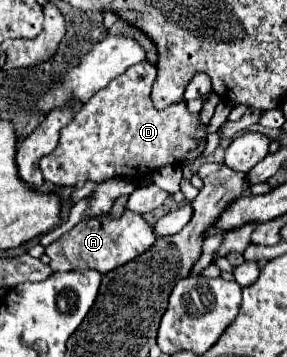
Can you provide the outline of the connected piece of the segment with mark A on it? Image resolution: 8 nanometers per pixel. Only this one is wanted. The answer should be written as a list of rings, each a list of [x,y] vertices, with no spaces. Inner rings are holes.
[[[125,210],[125,214],[117,220],[113,220],[109,214],[103,214],[103,216],[77,224],[71,232],[63,234],[59,240],[49,244],[45,254],[51,258],[53,272],[91,268],[91,270],[99,270],[101,274],[107,274],[113,268],[119,268],[135,260],[145,250],[149,250],[153,244],[155,244],[155,234],[153,234],[151,224],[147,224],[141,214]]]

